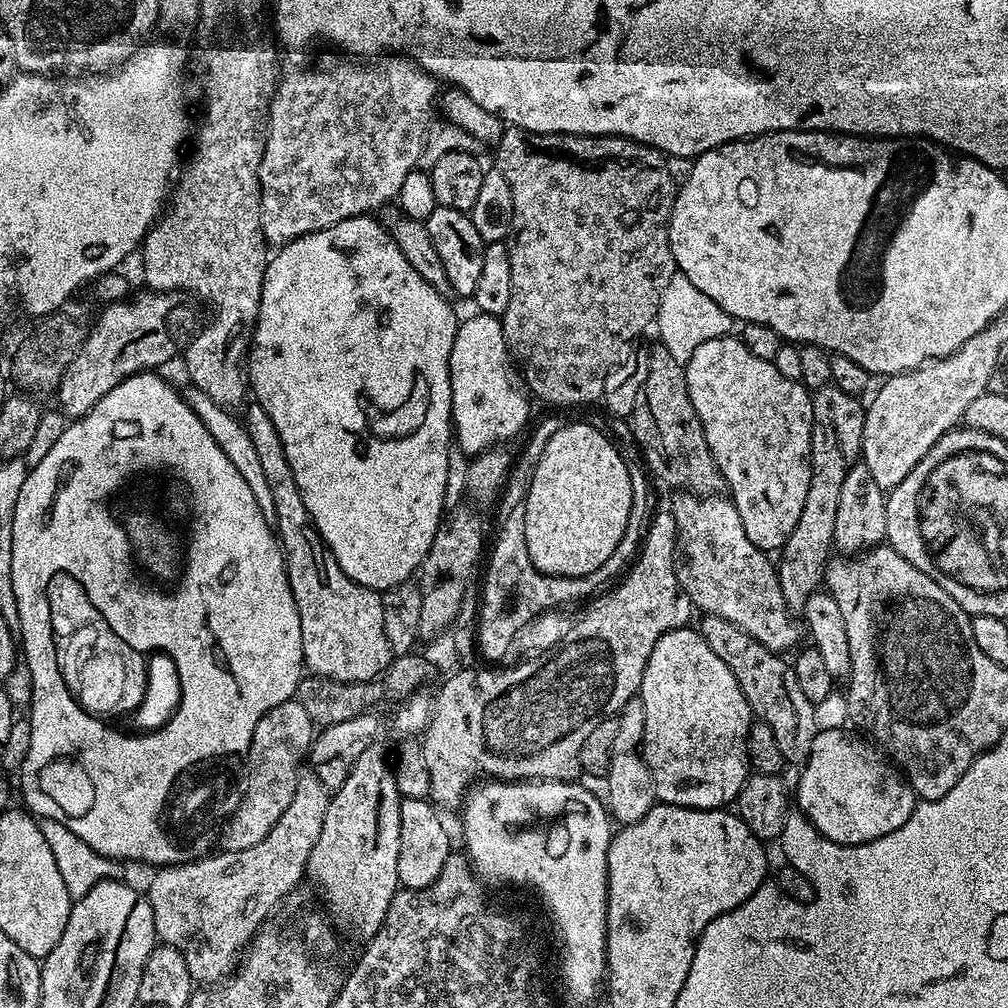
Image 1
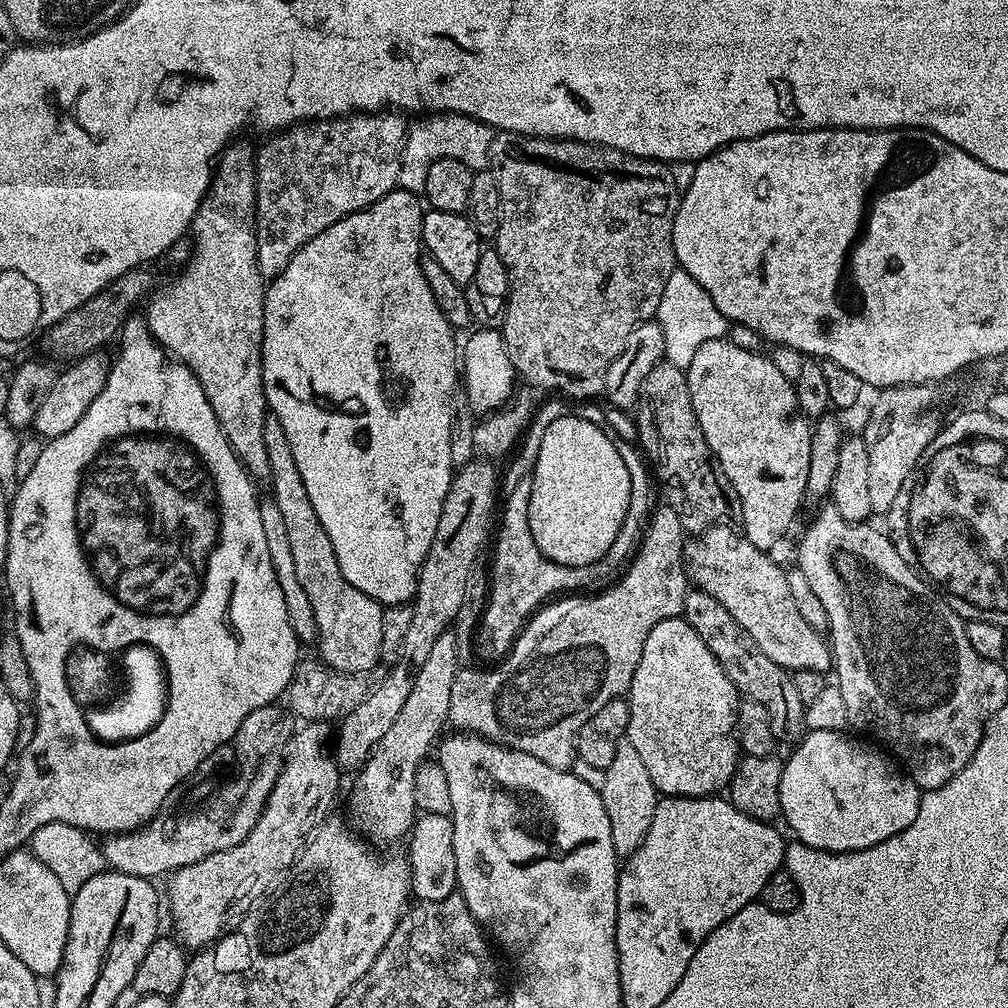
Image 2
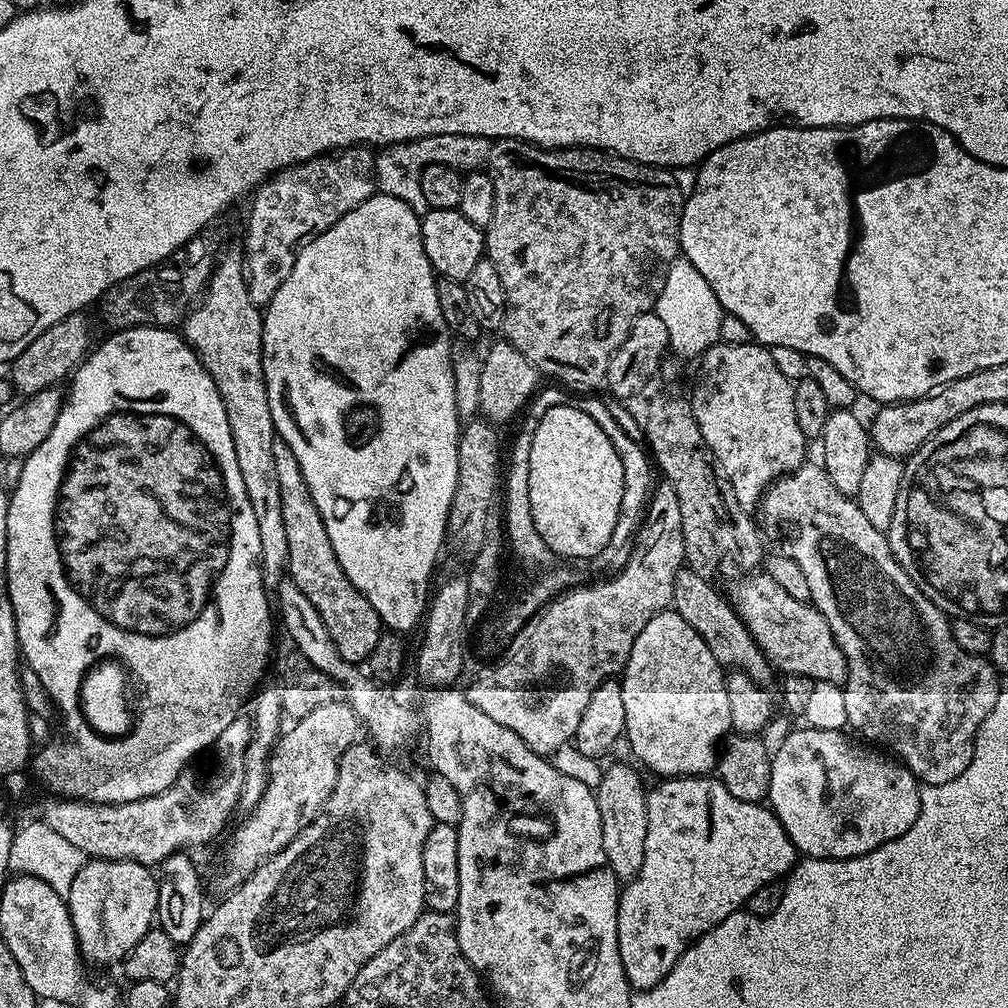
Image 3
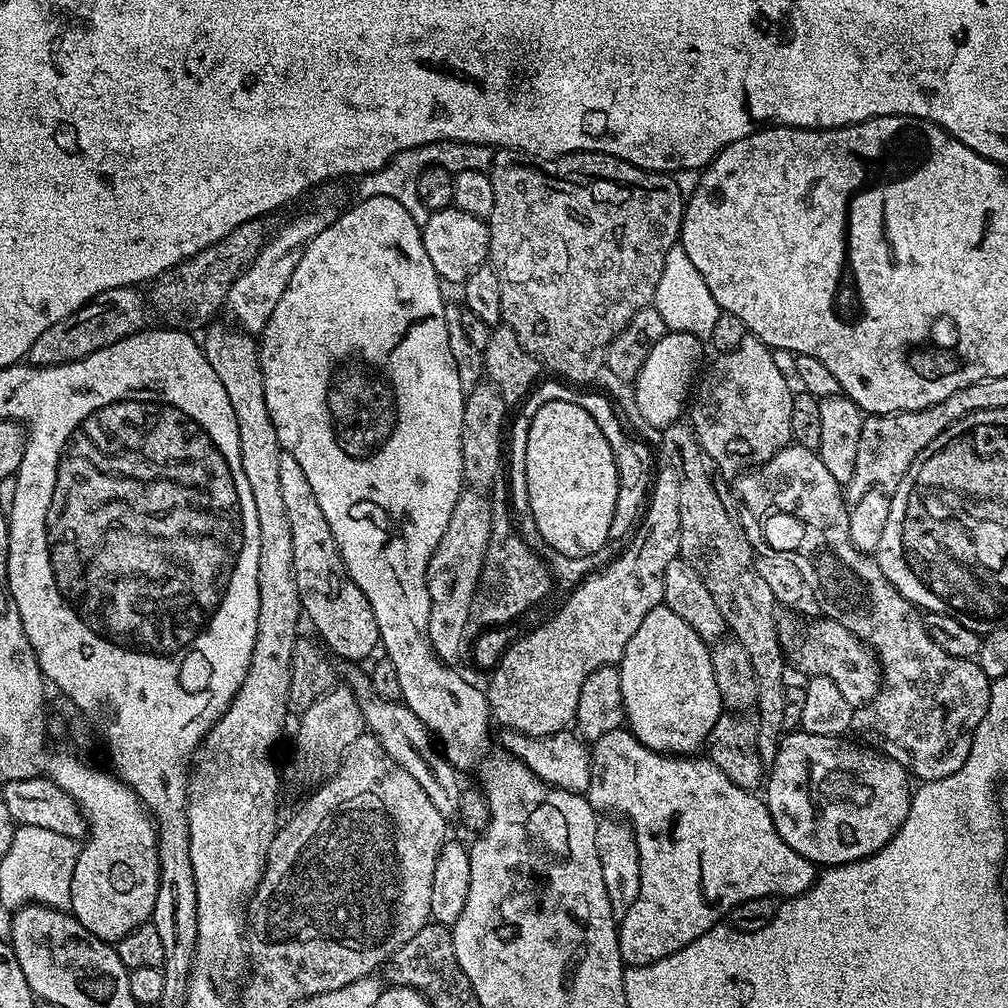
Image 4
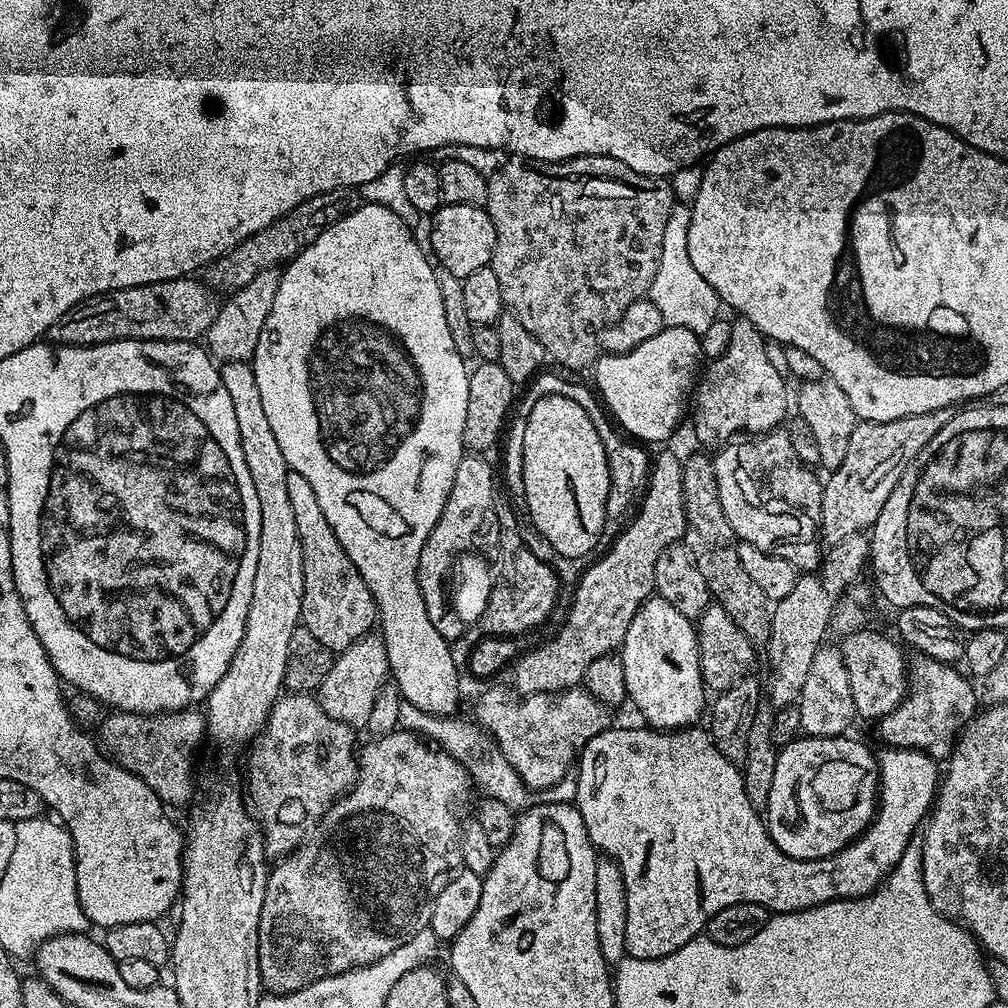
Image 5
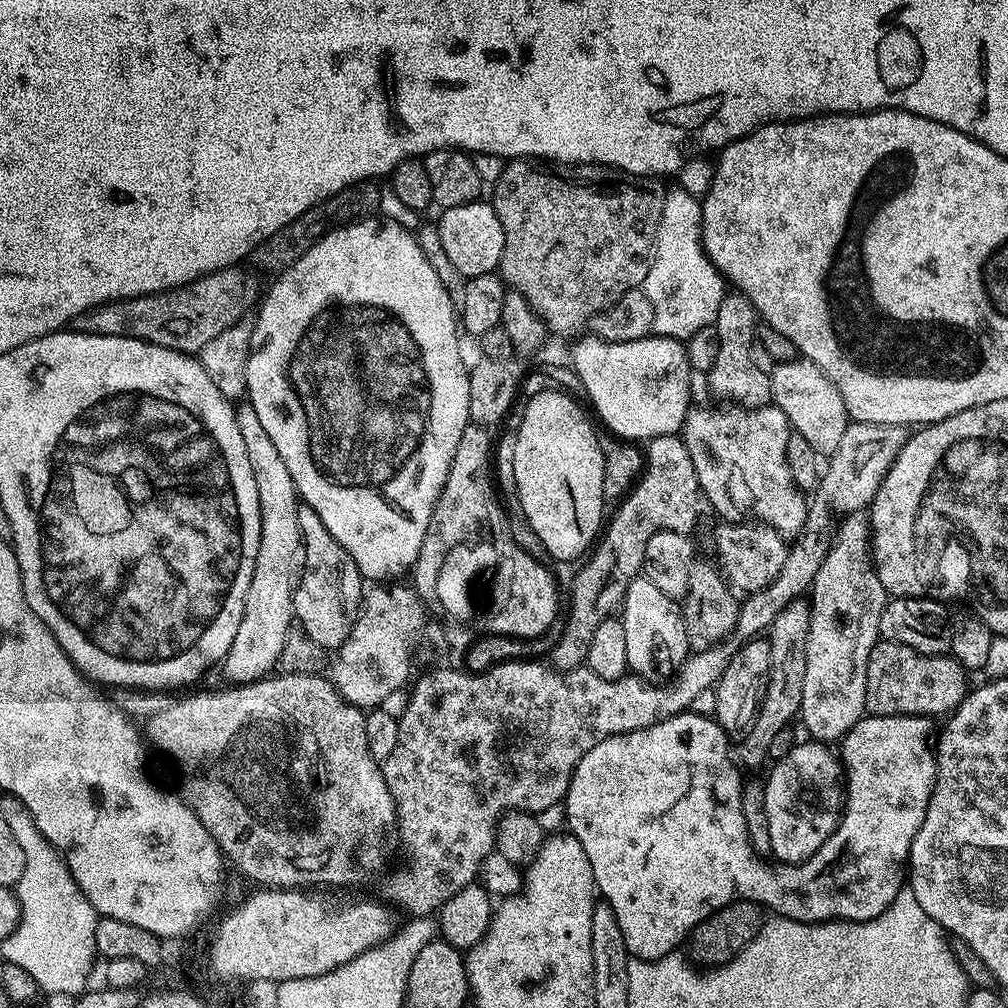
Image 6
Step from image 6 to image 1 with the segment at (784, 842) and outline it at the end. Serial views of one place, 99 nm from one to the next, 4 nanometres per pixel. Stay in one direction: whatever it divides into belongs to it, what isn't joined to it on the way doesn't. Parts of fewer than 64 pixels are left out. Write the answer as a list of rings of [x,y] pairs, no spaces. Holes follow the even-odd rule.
[[[844,728],[817,732],[808,761],[799,769],[800,781],[797,782],[796,788],[794,784],[794,800],[795,803],[796,800],[800,803],[797,804],[799,811],[804,813],[804,817],[823,836],[839,844],[865,844],[890,834],[890,830],[898,830],[898,826],[902,826],[902,822],[910,818],[918,803],[916,793],[903,775],[865,740],[851,736]]]

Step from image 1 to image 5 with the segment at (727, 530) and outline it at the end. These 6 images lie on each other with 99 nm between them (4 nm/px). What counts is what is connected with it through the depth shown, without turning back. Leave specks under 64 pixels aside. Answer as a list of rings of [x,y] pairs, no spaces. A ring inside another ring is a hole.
[[[864,626],[847,633],[841,639],[844,641],[839,641],[838,644],[846,666],[846,674],[850,678],[850,694],[854,694],[856,715],[861,721],[864,719],[878,722],[881,717],[894,711],[908,692],[909,661],[906,656],[904,660],[905,649],[889,636],[871,632],[868,626]]]

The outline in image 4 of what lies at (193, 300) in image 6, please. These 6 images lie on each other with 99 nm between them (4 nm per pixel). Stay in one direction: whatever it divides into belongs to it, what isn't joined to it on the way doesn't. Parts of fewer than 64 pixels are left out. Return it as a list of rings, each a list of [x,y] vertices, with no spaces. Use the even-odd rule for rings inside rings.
[[[135,287],[115,288],[98,294],[93,300],[87,300],[78,310],[74,310],[74,314],[62,318],[62,322],[46,326],[46,330],[42,330],[38,338],[34,338],[34,346],[30,346],[27,359],[36,366],[69,364],[86,358],[122,338],[145,331],[149,323],[149,309],[146,307],[145,297],[141,293],[140,297],[136,292],[139,291]]]

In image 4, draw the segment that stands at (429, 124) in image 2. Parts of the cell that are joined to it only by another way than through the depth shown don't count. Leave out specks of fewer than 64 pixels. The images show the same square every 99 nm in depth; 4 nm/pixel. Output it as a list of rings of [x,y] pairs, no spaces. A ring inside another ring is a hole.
[[[435,140],[429,144],[423,144],[410,150],[402,150],[397,156],[392,156],[382,170],[371,172],[368,176],[359,177],[360,196],[365,200],[393,200],[402,202],[406,210],[415,213],[420,208],[418,198],[418,178],[422,170],[430,166],[442,166],[453,174],[462,170],[482,170],[488,172],[492,167],[494,149],[491,144],[471,144],[461,140]]]

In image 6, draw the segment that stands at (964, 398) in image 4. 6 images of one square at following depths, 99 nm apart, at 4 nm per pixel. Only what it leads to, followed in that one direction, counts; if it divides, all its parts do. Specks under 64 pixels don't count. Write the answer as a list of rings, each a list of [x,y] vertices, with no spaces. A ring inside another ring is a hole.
[[[850,422],[846,434],[842,434],[842,443],[827,461],[820,477],[820,485],[811,493],[808,506],[808,520],[804,531],[791,545],[786,562],[778,578],[762,592],[753,592],[743,597],[740,605],[740,617],[736,623],[735,639],[747,642],[761,634],[767,633],[768,627],[790,606],[790,602],[801,599],[804,591],[812,588],[814,578],[826,558],[828,549],[834,543],[834,526],[832,519],[836,512],[843,514],[860,514],[871,505],[876,497],[878,486],[890,466],[898,458],[902,446],[908,441],[909,429],[902,424],[871,424],[870,422]]]

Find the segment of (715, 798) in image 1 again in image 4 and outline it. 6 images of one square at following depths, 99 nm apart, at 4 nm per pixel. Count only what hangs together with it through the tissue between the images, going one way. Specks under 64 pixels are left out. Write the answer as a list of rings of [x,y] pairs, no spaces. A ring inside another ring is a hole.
[[[663,606],[650,610],[642,618],[642,626],[630,638],[618,665],[622,678],[622,698],[627,727],[650,750],[669,754],[696,754],[705,747],[714,722],[722,715],[718,682],[714,682],[714,666],[709,645],[704,643],[674,610]]]

